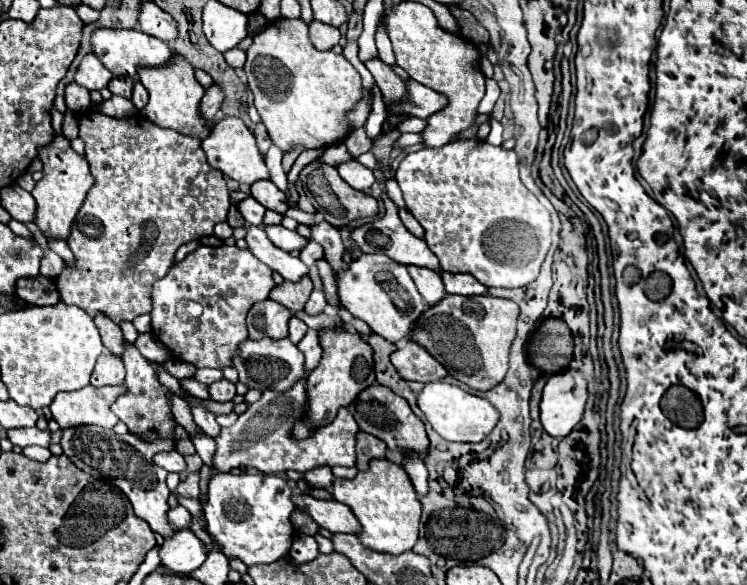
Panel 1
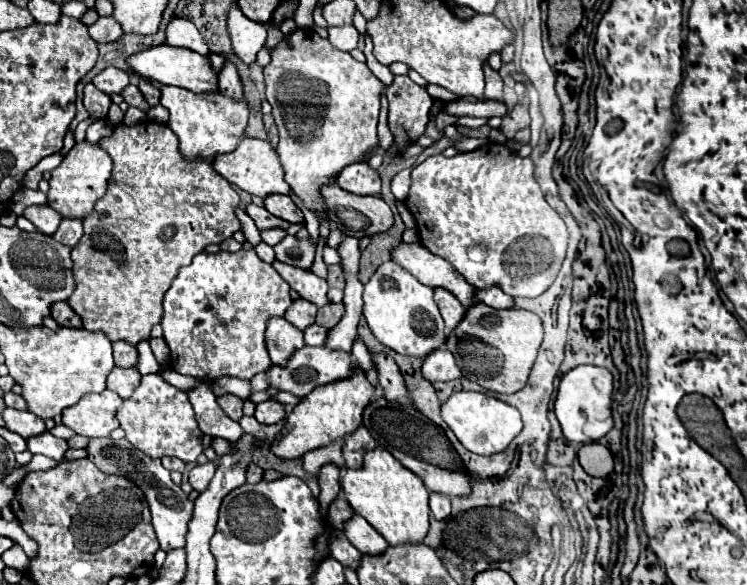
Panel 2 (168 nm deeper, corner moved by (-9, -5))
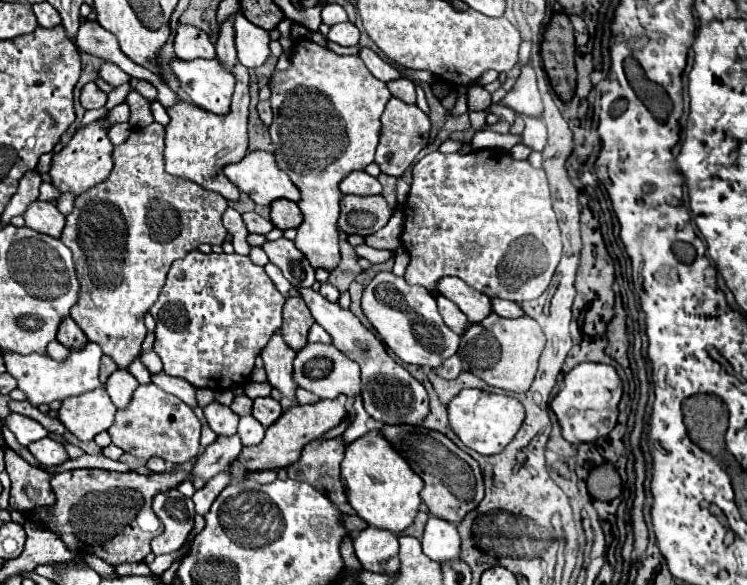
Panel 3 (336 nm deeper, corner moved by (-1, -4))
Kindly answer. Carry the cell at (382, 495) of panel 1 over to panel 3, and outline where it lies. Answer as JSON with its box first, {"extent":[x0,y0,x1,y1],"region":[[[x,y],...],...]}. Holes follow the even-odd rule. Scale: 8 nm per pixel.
{"extent":[341,431,423,535],"region":[[[369,431],[347,447],[345,459],[341,463],[341,481],[349,505],[363,521],[377,529],[387,529],[399,535],[413,523],[419,511],[419,493],[423,489],[421,477],[377,431]]]}

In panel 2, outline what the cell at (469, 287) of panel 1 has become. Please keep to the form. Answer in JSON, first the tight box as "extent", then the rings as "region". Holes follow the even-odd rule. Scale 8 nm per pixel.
{"extent":[477,288,515,310],"region":[[[489,288],[489,290],[479,290],[477,296],[481,296],[481,302],[491,306],[491,308],[497,308],[497,310],[509,310],[509,308],[515,308],[515,302],[511,296],[507,296],[505,292],[501,292],[499,288]]]}

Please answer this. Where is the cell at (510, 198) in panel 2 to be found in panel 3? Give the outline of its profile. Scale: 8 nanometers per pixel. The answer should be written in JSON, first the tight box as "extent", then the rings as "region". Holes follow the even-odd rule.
{"extent":[401,149,561,301],"region":[[[481,149],[467,155],[429,153],[411,167],[411,173],[413,181],[403,205],[405,225],[401,235],[401,243],[411,255],[405,273],[409,283],[423,285],[437,295],[437,281],[445,275],[455,275],[489,297],[509,301],[531,301],[547,289],[561,257],[561,233],[541,169],[535,169],[527,159],[513,159],[503,149]]]}

